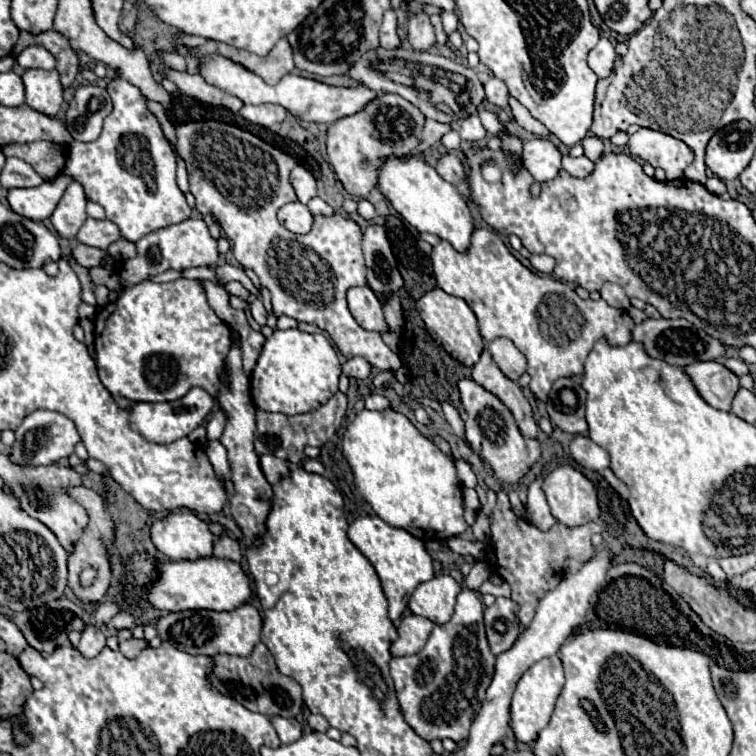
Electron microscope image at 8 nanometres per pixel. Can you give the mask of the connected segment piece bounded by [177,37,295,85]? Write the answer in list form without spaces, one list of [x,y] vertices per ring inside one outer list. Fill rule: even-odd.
[[[285,37],[279,39],[277,45],[271,49],[271,53],[265,55],[265,57],[259,57],[255,53],[231,47],[227,43],[219,43],[219,41],[207,41],[205,45],[197,47],[195,55],[191,55],[187,51],[187,47],[177,47],[177,53],[181,53],[187,59],[187,73],[197,73],[199,71],[199,61],[197,59],[201,55],[209,55],[209,53],[221,53],[221,55],[241,63],[243,67],[257,73],[269,85],[275,85],[283,75],[295,71],[291,45],[289,45],[289,41]]]

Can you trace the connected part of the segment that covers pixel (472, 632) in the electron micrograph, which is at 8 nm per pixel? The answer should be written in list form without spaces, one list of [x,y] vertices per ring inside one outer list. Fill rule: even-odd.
[[[459,595],[451,621],[435,625],[427,645],[419,653],[391,659],[399,709],[411,729],[425,741],[447,737],[463,743],[467,739],[471,721],[491,683],[493,669],[495,655],[491,655],[485,639],[483,603],[479,595]]]

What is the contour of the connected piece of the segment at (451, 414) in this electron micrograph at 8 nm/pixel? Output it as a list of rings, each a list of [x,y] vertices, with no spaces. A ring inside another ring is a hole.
[[[443,403],[443,413],[445,413],[445,419],[447,419],[447,423],[451,425],[453,433],[455,433],[457,437],[465,439],[465,423],[463,423],[463,419],[459,417],[459,413],[455,411],[455,407],[451,407],[449,403]]]

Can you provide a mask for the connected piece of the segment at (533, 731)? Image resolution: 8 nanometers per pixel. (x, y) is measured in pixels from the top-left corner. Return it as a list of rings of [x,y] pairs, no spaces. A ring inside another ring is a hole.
[[[547,657],[529,667],[517,683],[511,703],[511,729],[521,743],[531,743],[539,731],[549,723],[549,717],[555,707],[555,699],[563,687],[563,667],[559,657]]]

